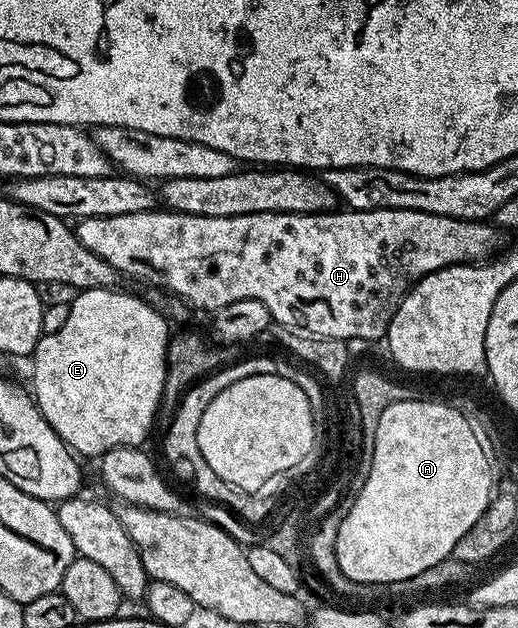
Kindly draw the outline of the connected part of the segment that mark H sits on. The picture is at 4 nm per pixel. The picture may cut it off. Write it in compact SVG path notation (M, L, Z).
M157 207L146 213L134 215L114 215L113 217L85 217L75 226L76 238L86 247L86 251L94 251L98 259L106 259L117 274L133 277L136 281L145 281L148 285L157 285L157 290L180 298L193 310L208 309L215 311L230 303L238 303L242 299L258 299L258 303L266 303L273 322L286 325L290 329L299 329L312 333L316 337L329 337L347 342L350 339L366 339L370 343L383 342L388 336L388 325L396 314L396 308L404 294L428 273L445 269L451 265L470 265L483 263L499 254L501 230L488 221L463 221L450 219L446 215L430 215L426 211L406 211L405 209L371 209L358 211L348 209L331 213L255 213L254 215L234 215L233 217L207 217L206 215L186 215L174 213Z

